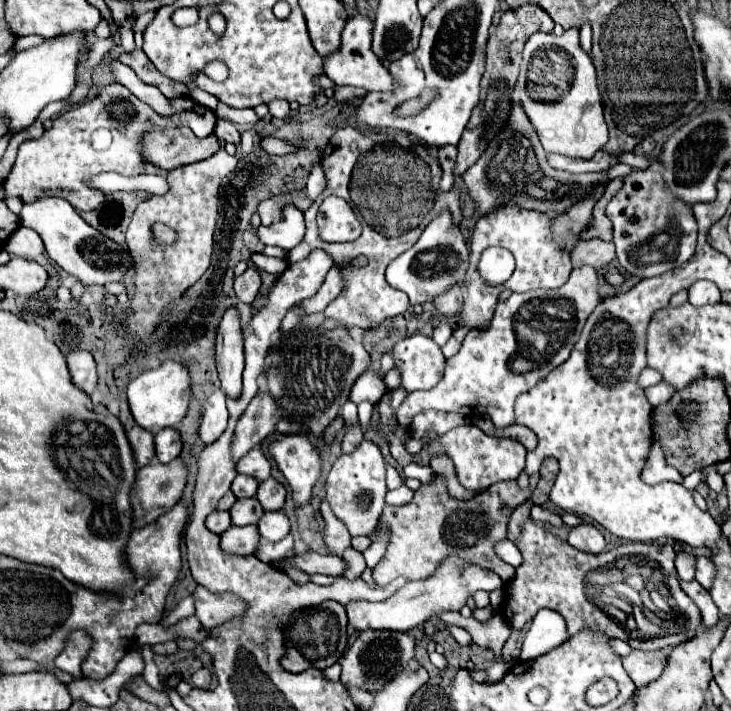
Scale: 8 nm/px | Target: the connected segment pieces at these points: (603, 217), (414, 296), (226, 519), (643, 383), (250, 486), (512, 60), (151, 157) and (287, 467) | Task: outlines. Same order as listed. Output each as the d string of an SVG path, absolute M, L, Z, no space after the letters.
M594 207L594 223L590 229L586 229L582 233L582 239L604 239L604 241L612 241L612 223L608 219L608 215L604 211L596 211Z
M446 209L426 225L416 245L412 245L388 265L386 281L394 289L404 291L410 297L410 303L416 305L432 301L438 293L442 293L454 283L464 283L464 269L468 269L468 247L460 229L452 221L452 213Z
M214 511L212 515L208 515L208 519L206 519L206 527L210 529L210 531L214 531L214 533L224 533L228 527L232 525L232 521L230 521L230 513L228 511Z
M644 369L642 373L640 373L640 377L638 377L638 385L644 389L644 387L650 387L650 385L656 385L656 383L660 383L662 381L662 375L658 373L658 371L654 371L654 369Z
M236 475L236 479L232 481L232 491L238 499L242 497L254 497L258 489L258 481L254 477L248 475Z
M526 3L520 5L516 9L508 9L500 23L496 25L496 29L492 31L490 39L488 39L488 47L486 47L486 73L482 77L482 89L492 89L492 85L500 85L500 81L504 81L504 85L516 85L516 77L518 77L518 67L520 67L520 53L524 47L524 41L536 33L536 31L552 31L554 21L552 17L536 3Z
M188 127L150 129L142 135L140 155L144 157L144 161L170 171L210 157L218 147L220 143L216 135L200 139Z
M288 435L274 441L272 457L292 487L296 507L304 507L310 501L310 491L320 477L320 455L310 445L306 435Z

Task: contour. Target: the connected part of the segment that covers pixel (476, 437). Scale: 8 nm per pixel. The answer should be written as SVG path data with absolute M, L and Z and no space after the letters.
M468 425L460 429L452 429L436 439L424 437L424 447L412 455L412 461L416 465L430 465L434 457L446 455L454 463L454 471L462 487L468 491L484 491L494 483L508 481L508 479L518 479L520 471L524 469L526 463L526 447L510 437L490 437L482 429Z

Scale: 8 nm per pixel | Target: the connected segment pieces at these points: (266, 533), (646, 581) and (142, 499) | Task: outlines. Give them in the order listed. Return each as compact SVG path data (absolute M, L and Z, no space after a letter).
M266 511L264 517L258 521L258 531L268 541L280 541L290 533L290 519L280 511Z
M528 519L520 531L516 547L520 549L524 563L516 569L516 577L508 585L508 605L504 605L504 615L514 629L522 629L540 607L548 607L566 619L568 637L578 635L582 629L594 629L606 637L618 637L634 649L654 651L662 647L674 647L696 635L696 627L702 621L700 609L678 583L678 573L674 567L676 553L670 543L626 543L612 551L590 555L572 549L568 543L560 541Z
M176 457L170 463L160 463L160 461L152 461L150 465L142 467L136 475L136 489L132 493L132 507L134 507L134 527L144 527L146 523L156 521L156 517L168 513L168 509L172 509L180 497L182 491L186 487L188 481L188 467L186 463Z

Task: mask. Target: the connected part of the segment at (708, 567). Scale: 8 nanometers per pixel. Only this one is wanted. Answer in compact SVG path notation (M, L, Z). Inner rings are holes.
M698 557L696 559L696 581L702 587L710 589L712 577L714 577L714 565L712 565L712 561L708 557Z

